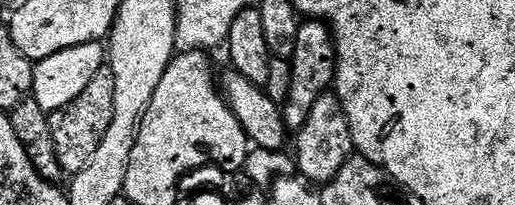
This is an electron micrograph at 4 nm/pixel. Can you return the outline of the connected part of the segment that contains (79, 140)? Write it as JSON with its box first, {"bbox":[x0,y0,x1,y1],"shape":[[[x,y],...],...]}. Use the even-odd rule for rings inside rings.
{"bbox":[52,68,115,175],"shape":[[[104,68],[98,72],[87,88],[76,96],[52,119],[53,139],[57,145],[57,155],[62,171],[66,175],[77,174],[95,156],[99,140],[107,136],[111,120],[115,116],[115,76],[112,70]]]}

